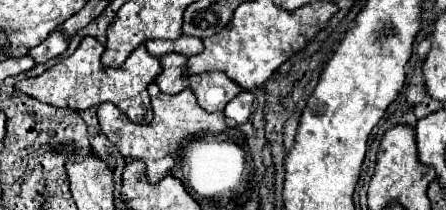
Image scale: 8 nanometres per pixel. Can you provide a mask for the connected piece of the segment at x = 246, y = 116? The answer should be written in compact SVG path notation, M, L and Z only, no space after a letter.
M241 91L237 97L233 97L227 107L225 107L225 115L229 119L233 119L237 125L243 125L251 119L253 115L253 93L251 91Z

